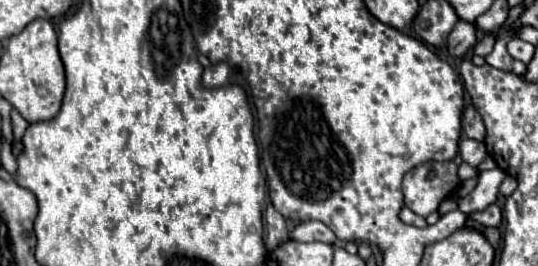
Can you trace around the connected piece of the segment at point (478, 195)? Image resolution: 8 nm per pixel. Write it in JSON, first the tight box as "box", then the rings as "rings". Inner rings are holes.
{"box":[458,168,506,216],"rings":[[[492,168],[492,170],[480,172],[478,186],[468,196],[458,200],[458,210],[464,212],[466,216],[486,210],[490,204],[496,202],[498,186],[502,184],[504,178],[506,178],[506,174],[500,168]]]}

